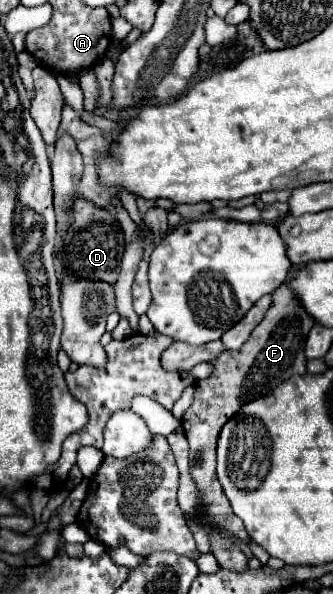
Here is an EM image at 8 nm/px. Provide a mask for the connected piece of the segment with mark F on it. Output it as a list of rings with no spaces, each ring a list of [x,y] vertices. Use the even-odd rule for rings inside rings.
[[[288,280],[272,292],[272,304],[264,314],[262,322],[252,330],[250,338],[244,342],[240,350],[222,352],[216,360],[212,360],[214,372],[196,382],[194,386],[194,402],[188,412],[182,416],[182,428],[190,442],[190,476],[200,492],[198,516],[190,518],[190,530],[196,538],[198,550],[206,554],[210,550],[210,534],[214,530],[230,532],[244,542],[248,542],[248,532],[236,514],[230,512],[228,498],[224,496],[220,482],[216,478],[216,442],[224,424],[248,402],[258,400],[270,390],[274,390],[284,380],[300,374],[306,374],[306,356],[304,356],[304,340],[312,328],[314,320],[300,308],[300,302],[294,294],[288,292]]]

